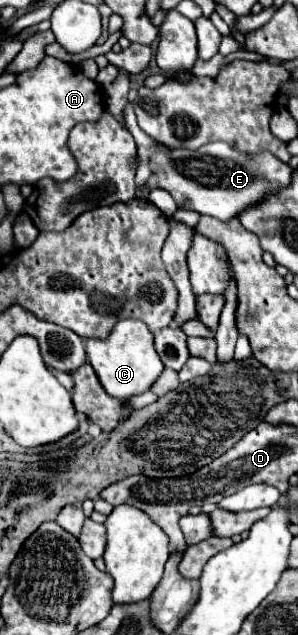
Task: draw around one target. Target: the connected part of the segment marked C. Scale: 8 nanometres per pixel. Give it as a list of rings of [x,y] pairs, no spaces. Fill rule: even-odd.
[[[138,319],[118,321],[106,339],[96,339],[96,337],[86,339],[86,353],[88,353],[88,361],[94,367],[102,387],[106,389],[108,395],[116,399],[128,399],[132,395],[140,395],[148,391],[164,369],[154,349],[152,333]]]

